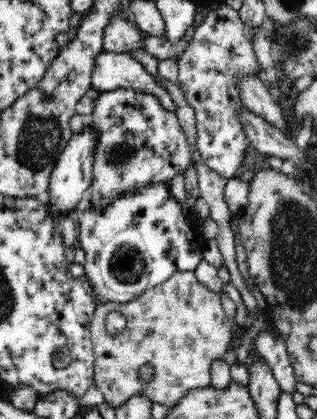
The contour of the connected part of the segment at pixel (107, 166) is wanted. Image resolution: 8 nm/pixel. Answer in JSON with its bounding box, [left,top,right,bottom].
[89,88,197,212]

